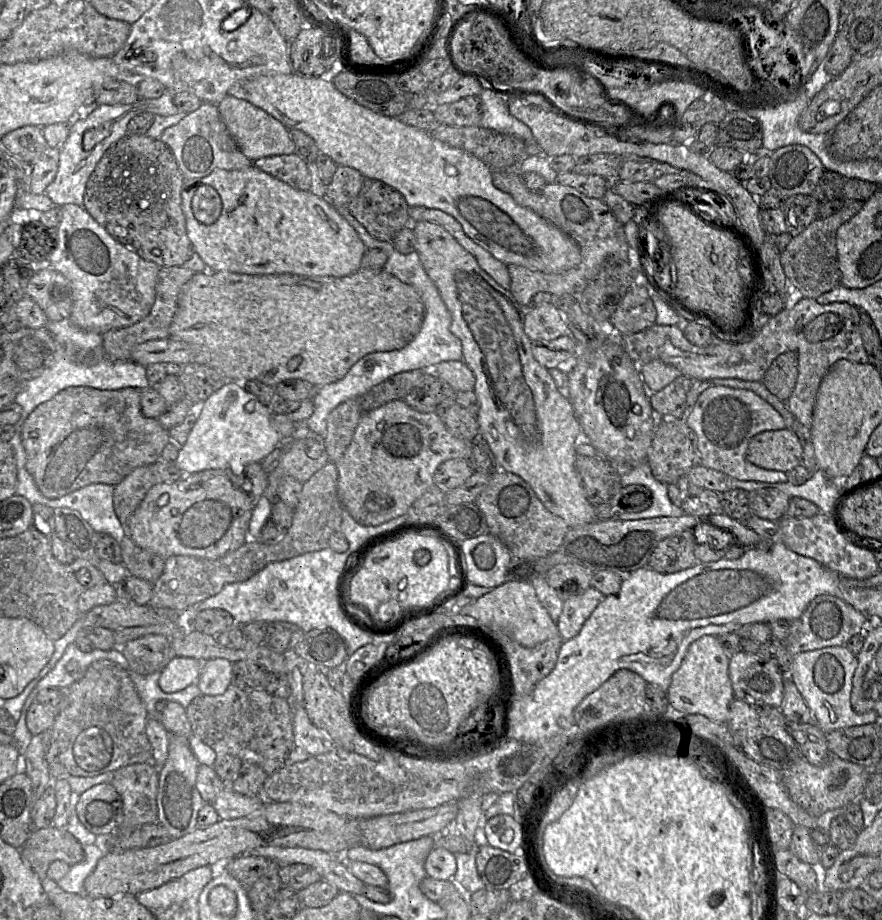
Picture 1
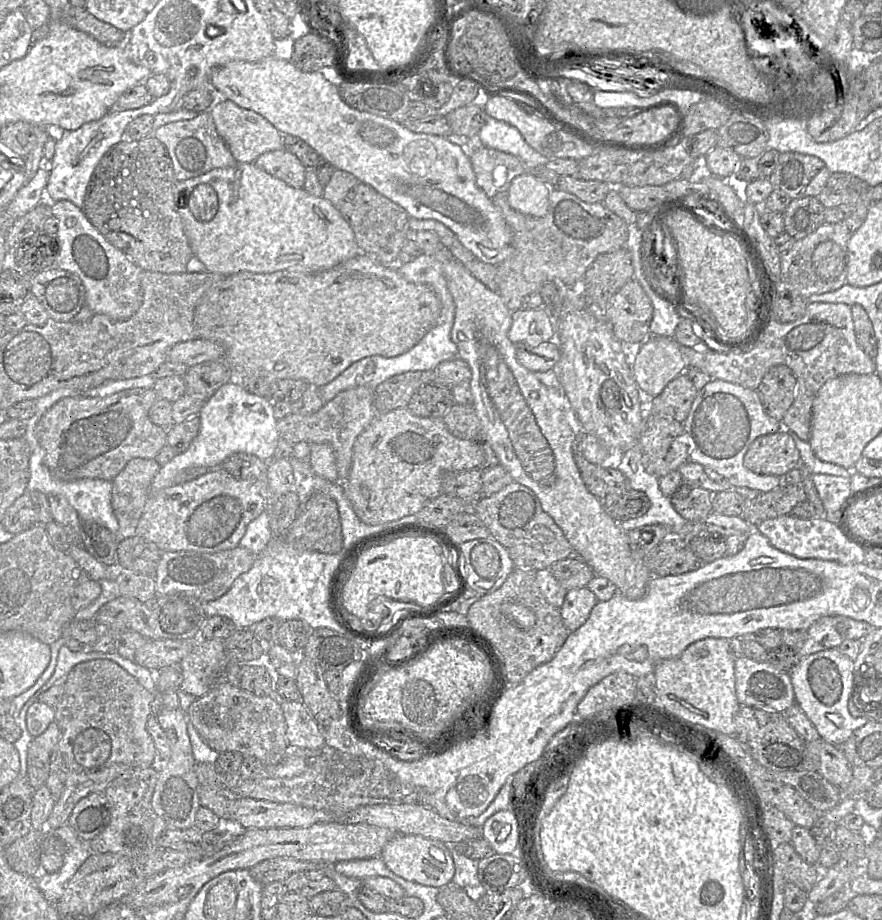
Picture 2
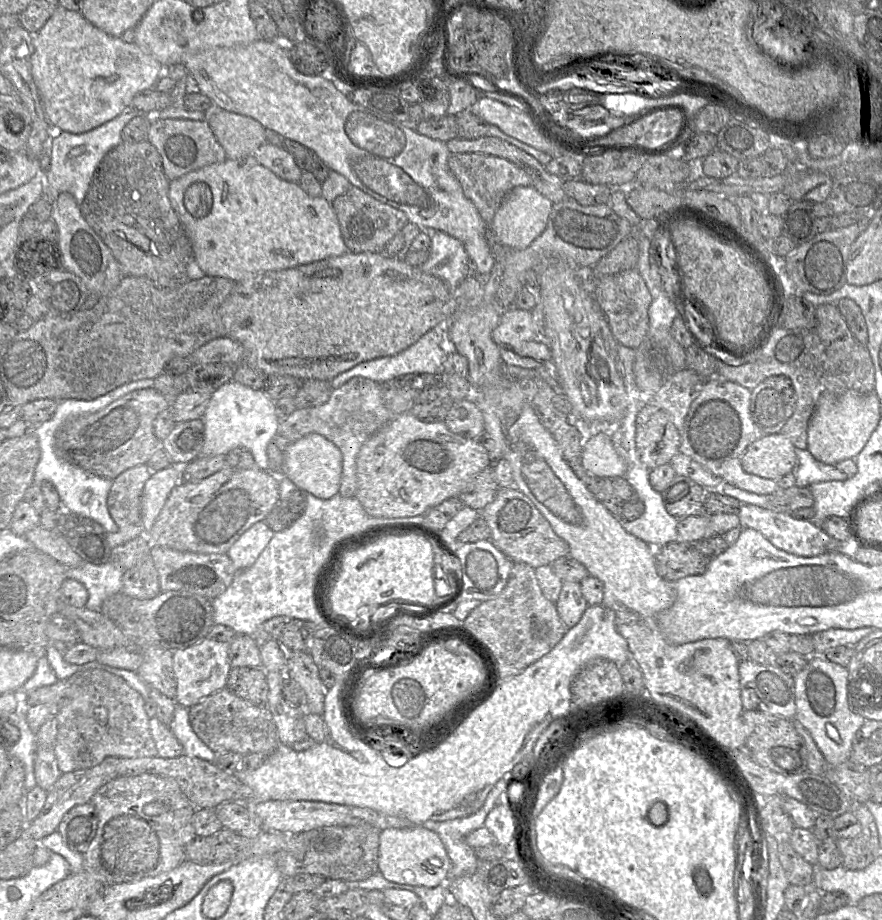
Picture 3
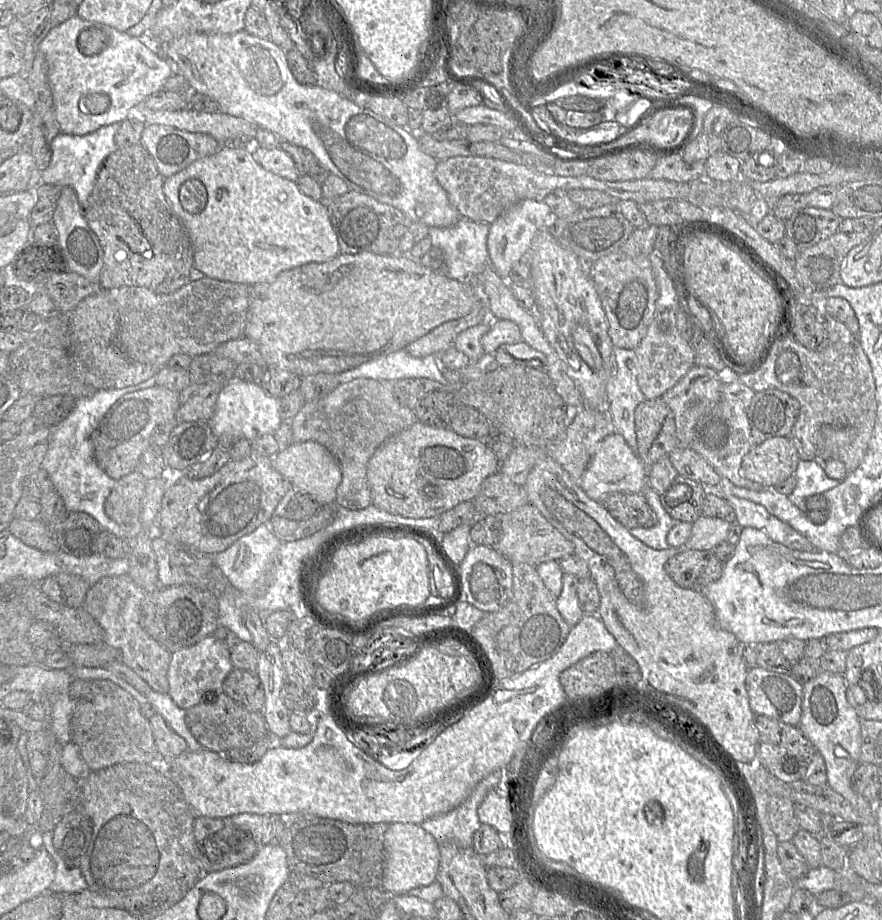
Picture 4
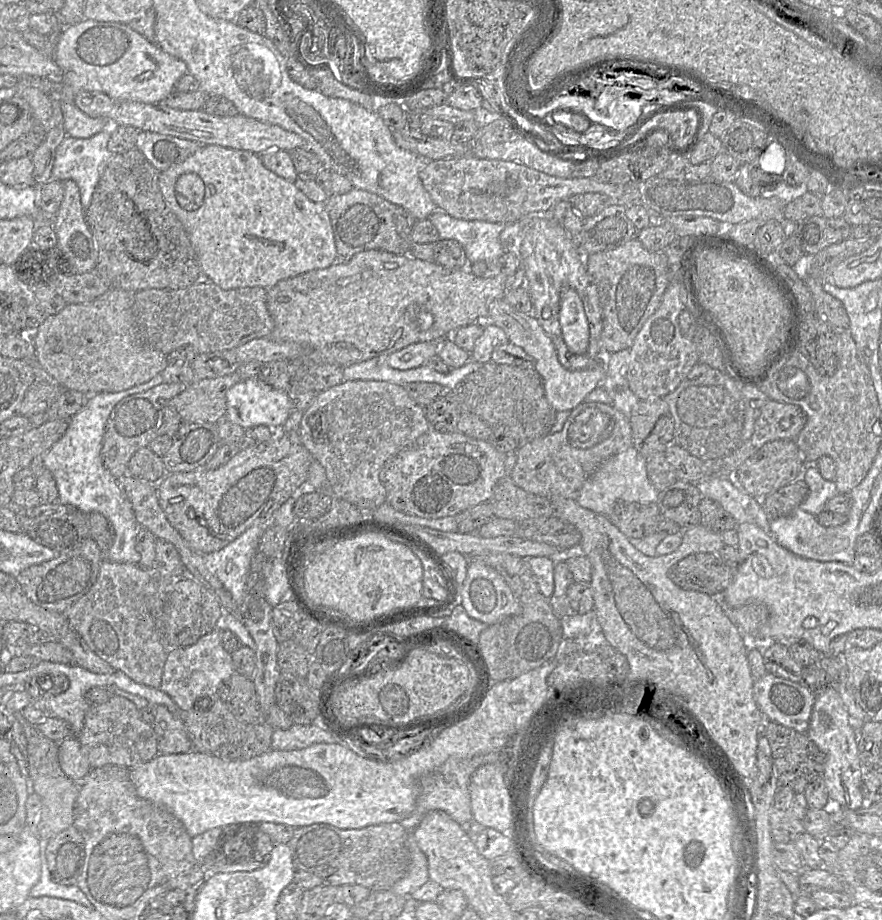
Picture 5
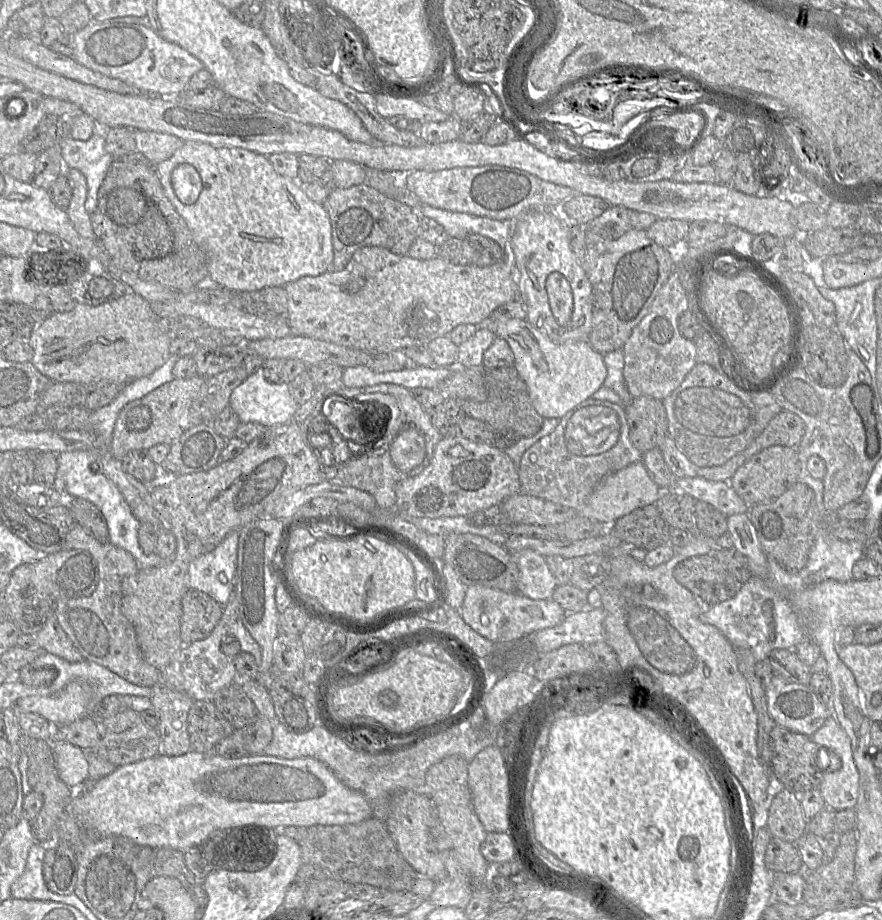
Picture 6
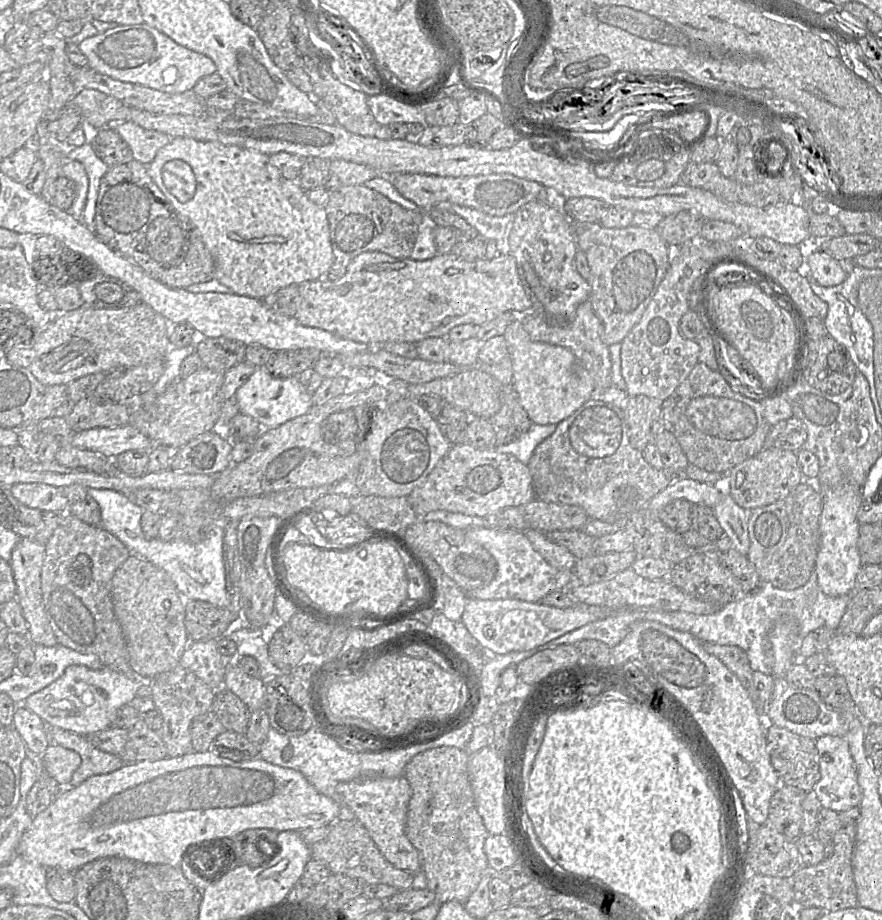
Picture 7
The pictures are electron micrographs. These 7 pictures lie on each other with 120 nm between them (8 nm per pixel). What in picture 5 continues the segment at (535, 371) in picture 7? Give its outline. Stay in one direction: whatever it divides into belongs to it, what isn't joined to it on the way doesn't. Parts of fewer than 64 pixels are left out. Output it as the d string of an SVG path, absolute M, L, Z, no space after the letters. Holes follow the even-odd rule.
M503 297L495 299L489 306L487 321L501 328L507 335L509 342L521 347L535 361L535 370L543 379L545 396L550 406L556 411L571 411L585 397L598 387L607 373L607 355L600 352L600 359L583 370L570 371L564 368L558 360L558 355L552 340L544 332L537 319L516 311Z

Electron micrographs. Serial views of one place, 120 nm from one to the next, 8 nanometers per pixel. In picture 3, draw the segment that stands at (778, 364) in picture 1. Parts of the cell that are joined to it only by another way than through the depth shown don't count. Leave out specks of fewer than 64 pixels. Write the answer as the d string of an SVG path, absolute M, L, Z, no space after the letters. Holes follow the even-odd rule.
M784 375L769 376L751 390L750 414L764 434L780 432L795 404L793 384Z

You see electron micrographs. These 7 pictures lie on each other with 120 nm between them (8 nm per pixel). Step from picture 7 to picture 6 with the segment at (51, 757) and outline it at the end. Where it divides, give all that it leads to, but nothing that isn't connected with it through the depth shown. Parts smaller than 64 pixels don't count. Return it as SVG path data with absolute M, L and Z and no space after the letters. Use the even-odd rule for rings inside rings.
M66 741L52 742L54 760L60 779L69 787L80 787L88 777L86 752Z

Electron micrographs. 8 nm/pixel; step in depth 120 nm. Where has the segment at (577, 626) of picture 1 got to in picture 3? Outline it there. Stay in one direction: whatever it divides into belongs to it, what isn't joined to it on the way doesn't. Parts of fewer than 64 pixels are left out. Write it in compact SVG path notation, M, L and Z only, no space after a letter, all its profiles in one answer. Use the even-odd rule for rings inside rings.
M565 581L555 603L557 613L567 629L574 627L589 606L579 582Z

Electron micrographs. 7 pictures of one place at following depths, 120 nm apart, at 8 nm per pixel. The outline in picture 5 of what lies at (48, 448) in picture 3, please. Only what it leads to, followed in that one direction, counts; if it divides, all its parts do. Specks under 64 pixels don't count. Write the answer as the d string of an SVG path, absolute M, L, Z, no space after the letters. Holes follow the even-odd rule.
M161 374L150 381L120 392L103 392L89 396L86 405L70 418L64 435L43 455L44 465L57 485L58 501L73 506L85 514L99 512L107 518L115 530L115 538L105 558L111 561L130 559L139 564L140 554L135 548L137 535L142 528L136 520L132 506L116 479L103 464L101 448L105 425L113 408L122 399L145 392L164 383Z

